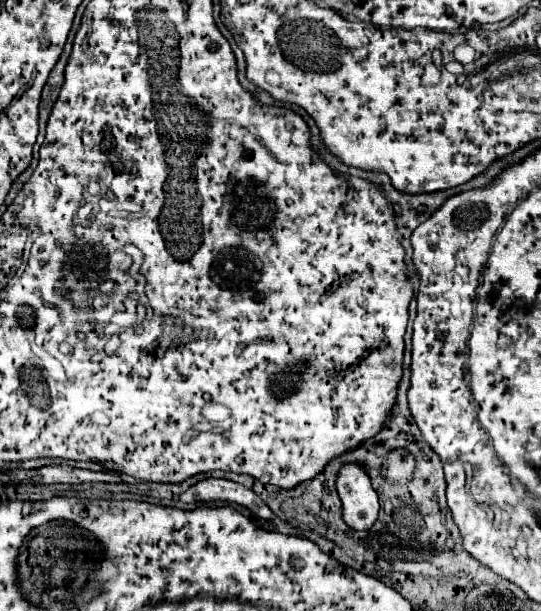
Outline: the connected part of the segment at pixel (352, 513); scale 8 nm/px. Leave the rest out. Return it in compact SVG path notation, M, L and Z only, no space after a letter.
M344 466L336 480L342 500L342 520L352 530L368 530L378 518L378 494L370 486L370 478L362 468Z

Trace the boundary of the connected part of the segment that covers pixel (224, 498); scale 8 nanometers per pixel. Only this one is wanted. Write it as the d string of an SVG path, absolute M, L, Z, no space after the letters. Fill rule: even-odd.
M206 478L200 480L198 484L190 486L182 496L182 502L192 504L192 502L232 502L246 506L252 514L256 514L262 520L272 518L272 510L262 502L260 496L256 496L252 490L230 482L230 480L218 480L218 478Z

